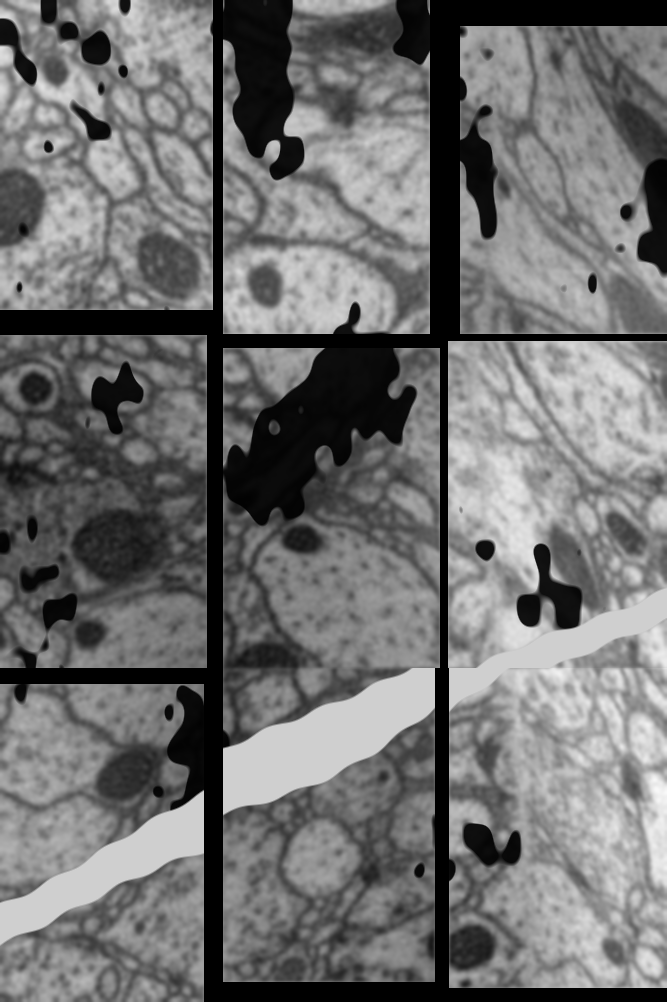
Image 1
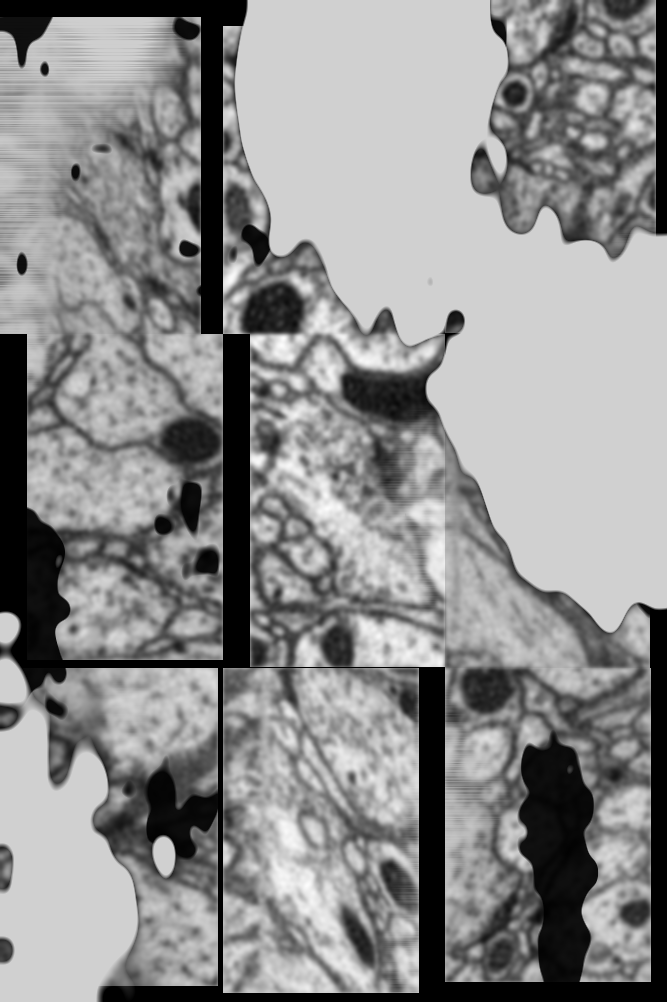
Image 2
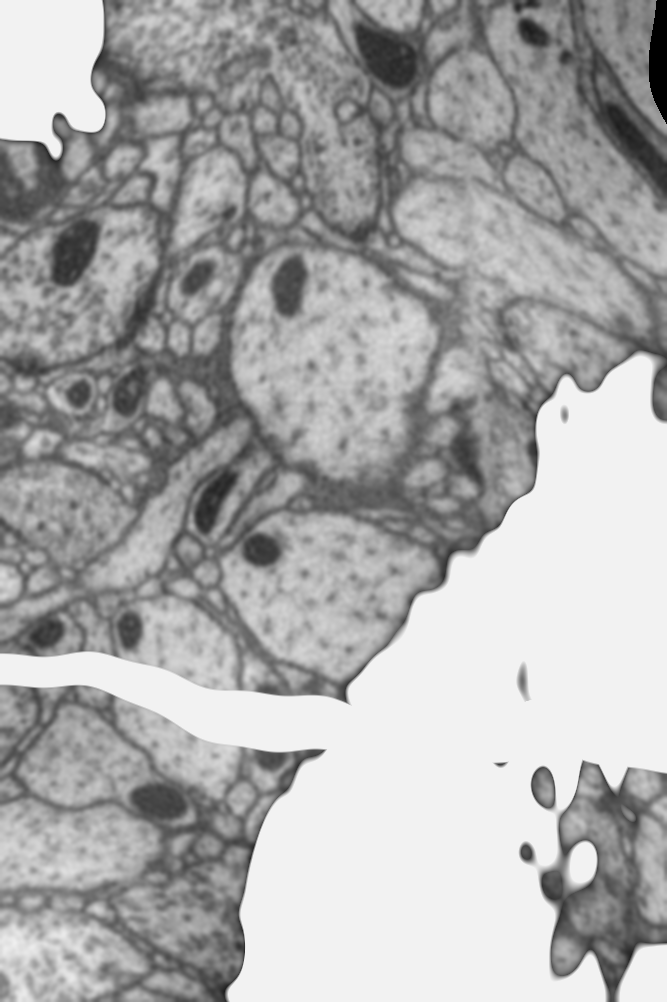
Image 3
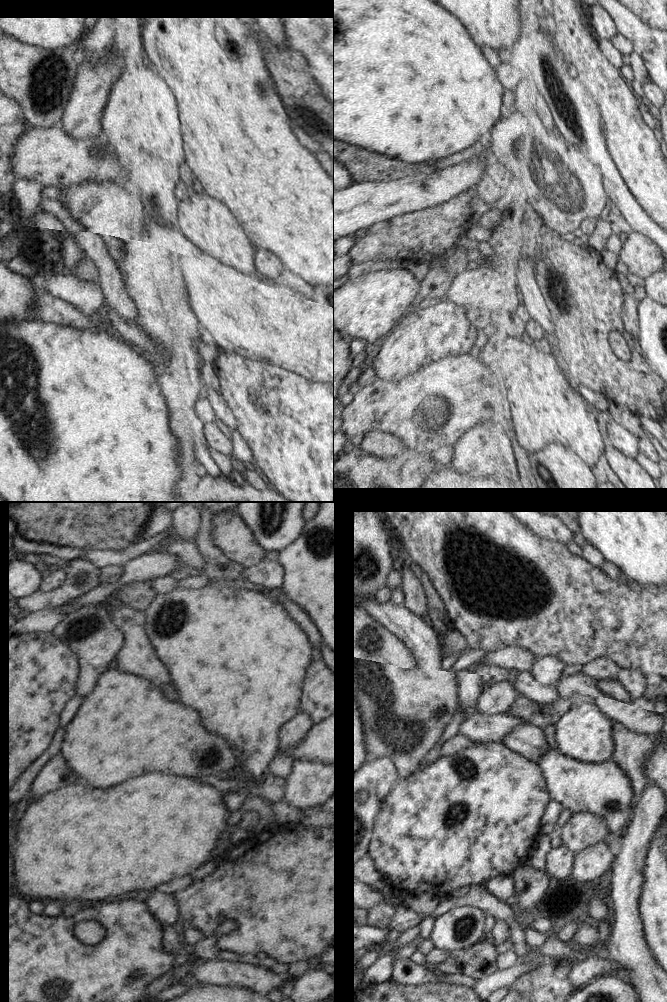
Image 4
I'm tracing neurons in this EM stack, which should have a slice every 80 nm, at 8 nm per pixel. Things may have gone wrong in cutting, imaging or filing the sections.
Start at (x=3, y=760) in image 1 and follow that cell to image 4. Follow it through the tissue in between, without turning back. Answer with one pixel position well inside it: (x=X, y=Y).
(x=120, y=731)

